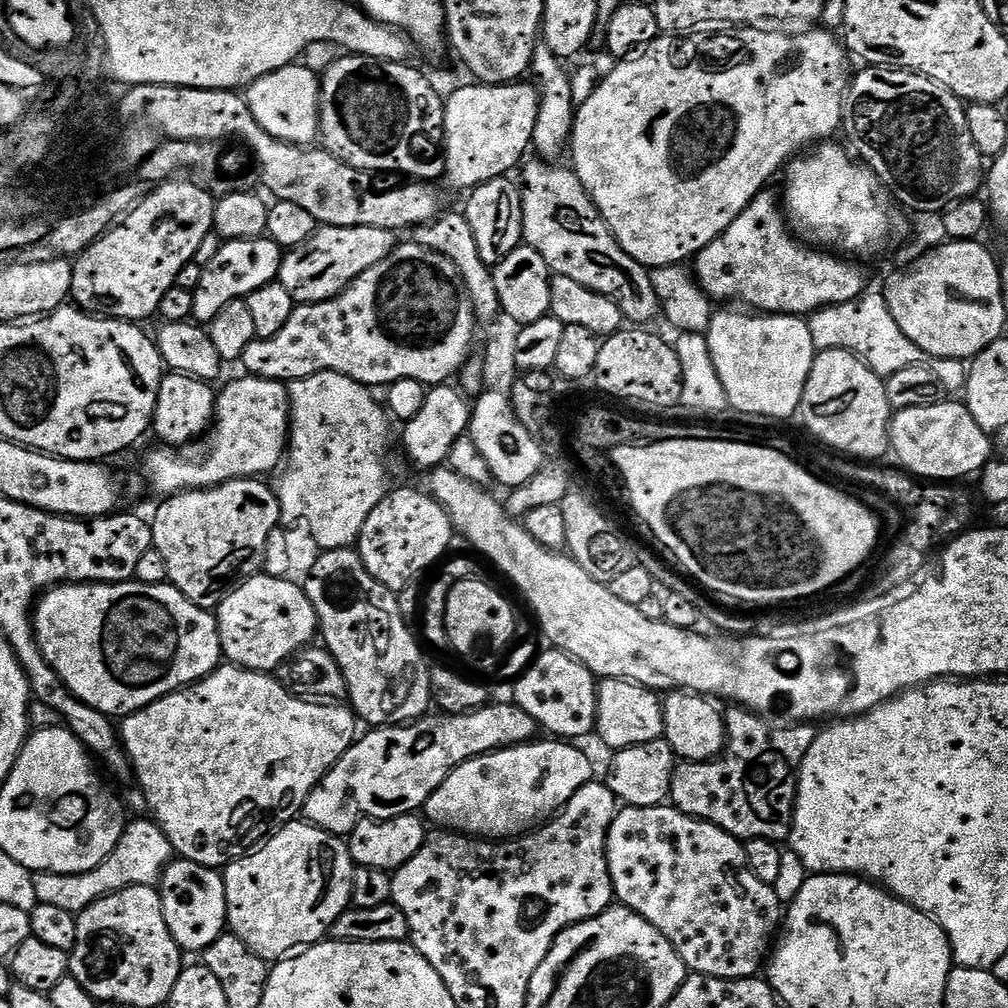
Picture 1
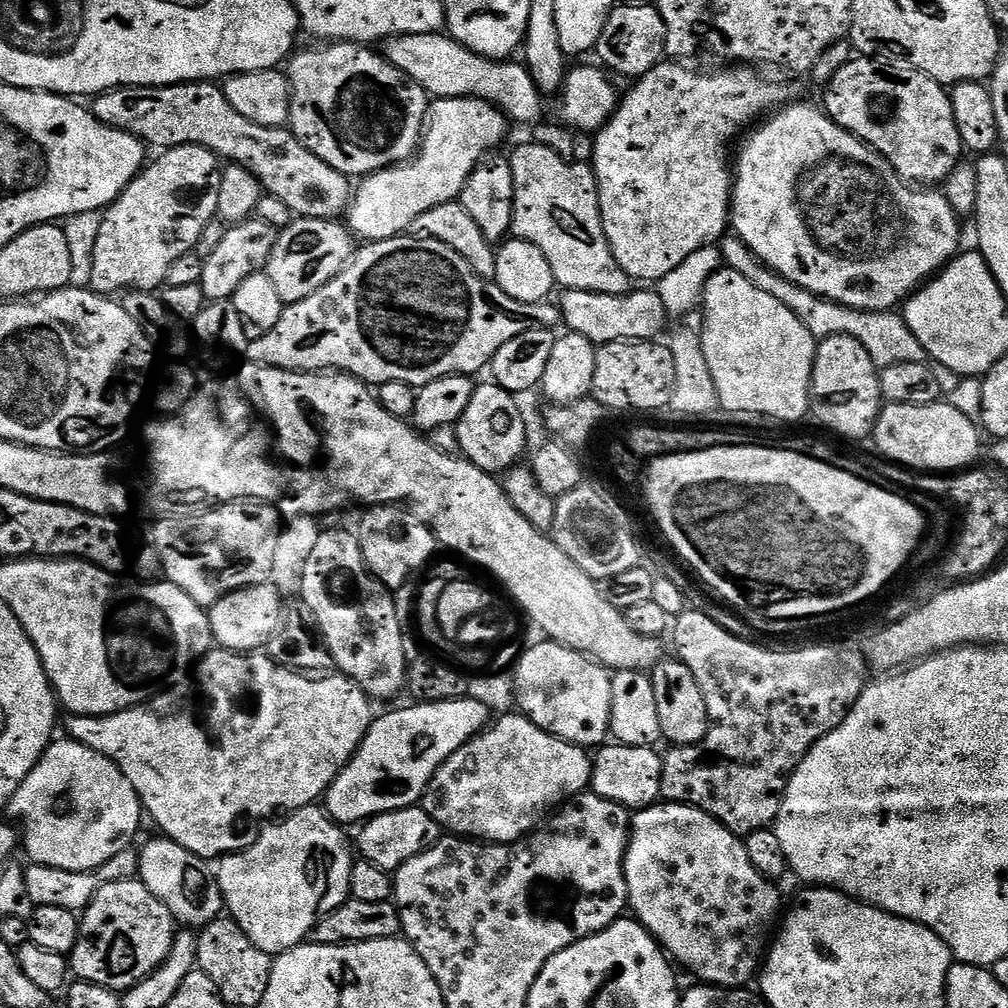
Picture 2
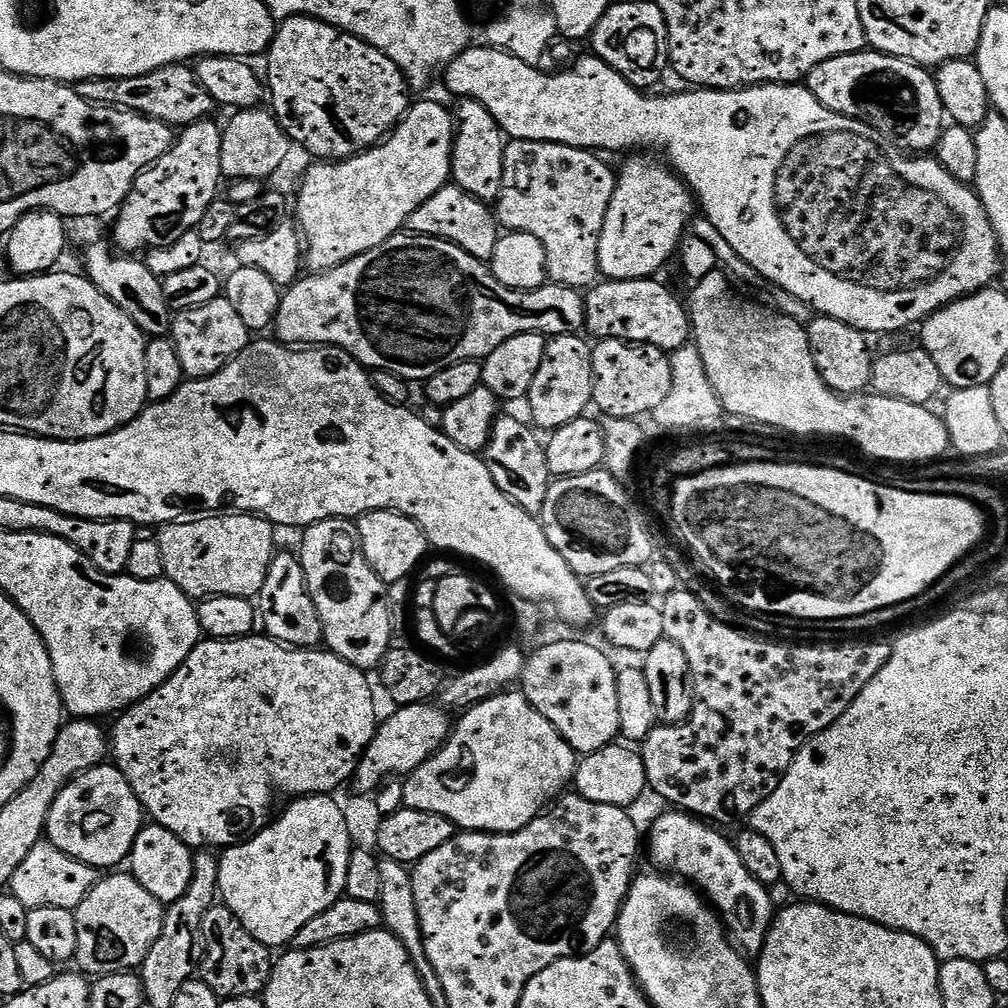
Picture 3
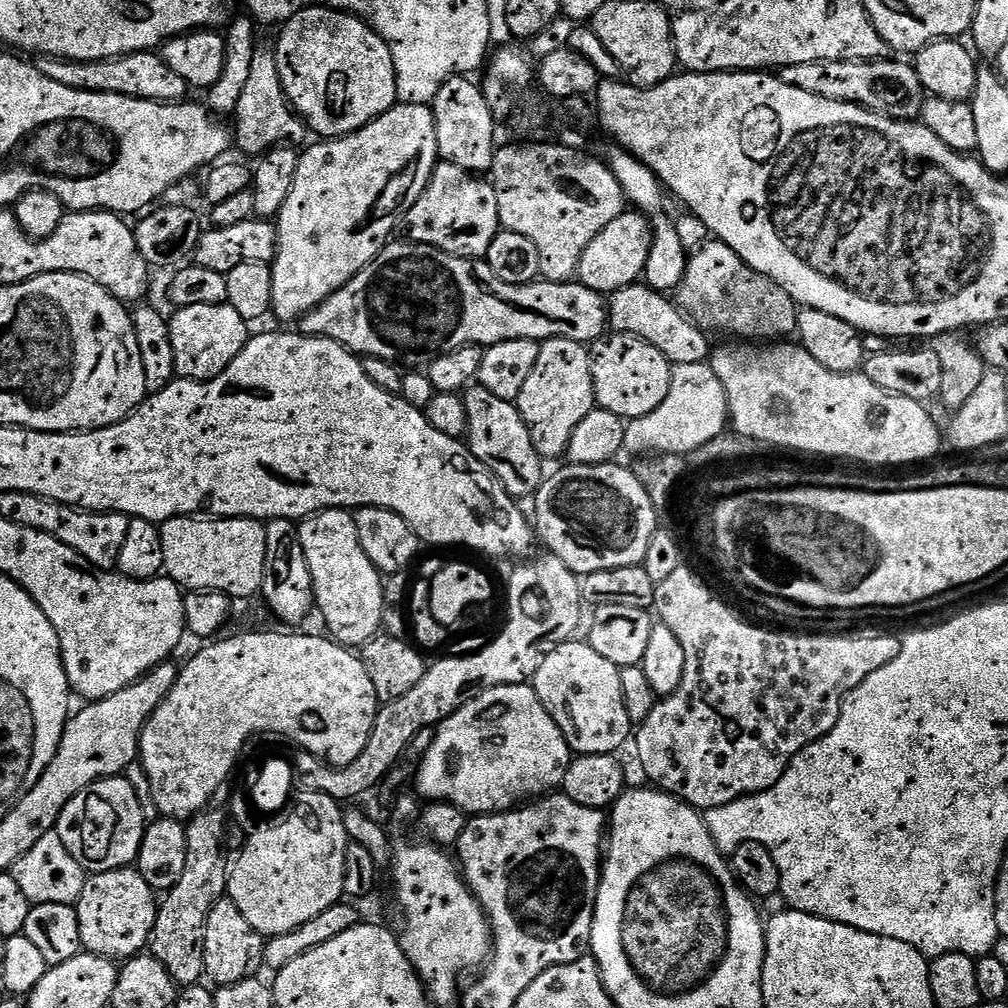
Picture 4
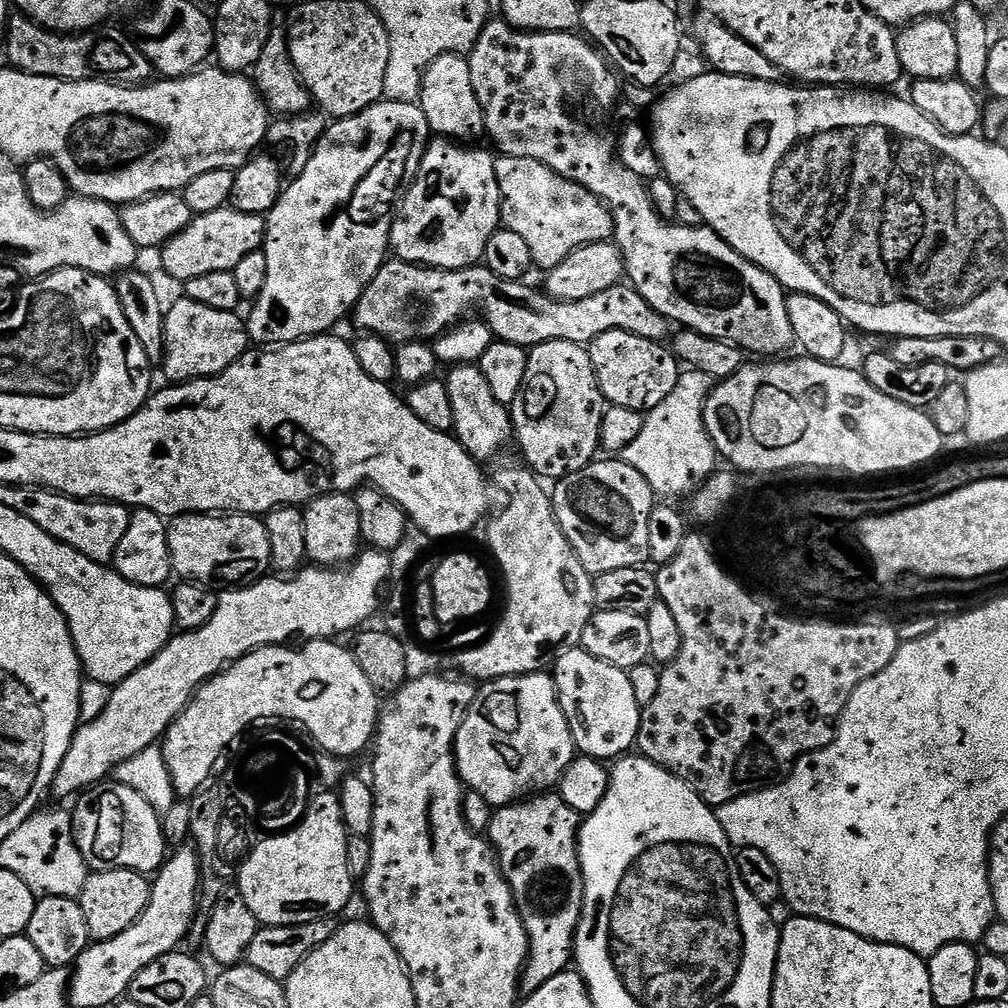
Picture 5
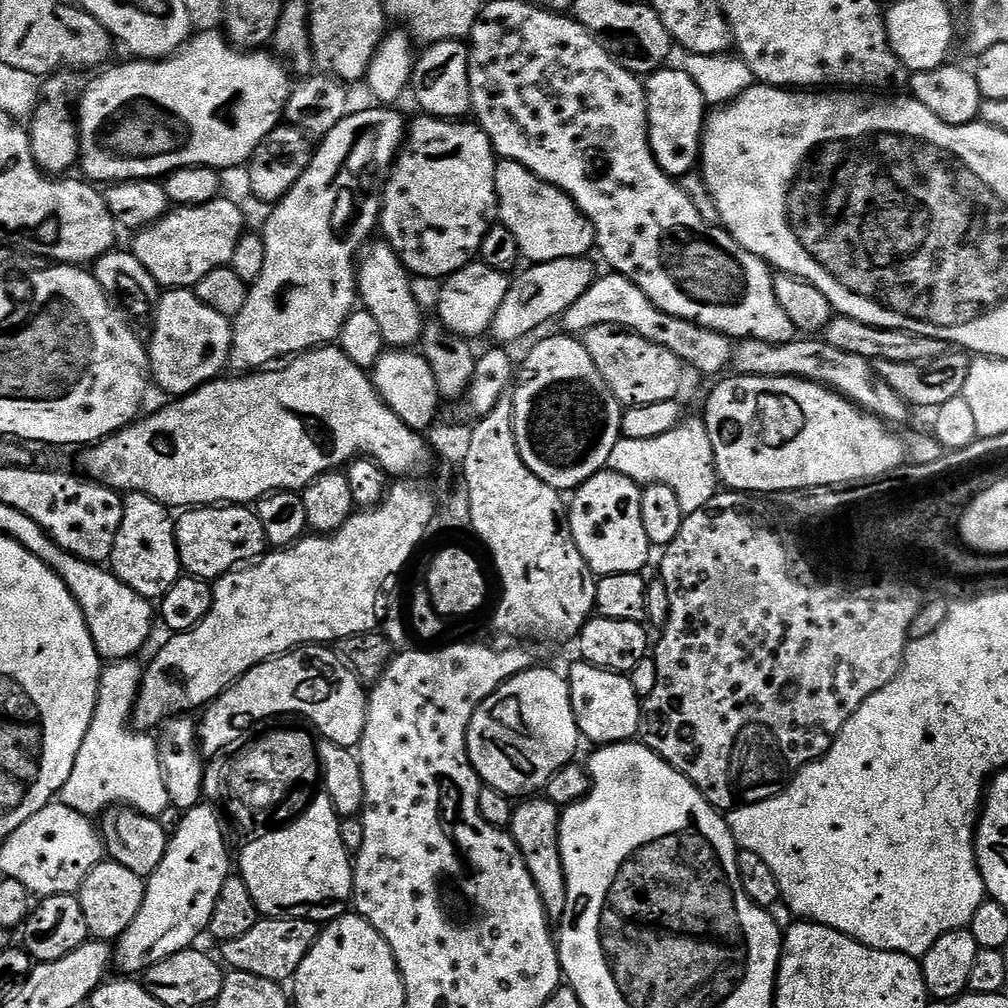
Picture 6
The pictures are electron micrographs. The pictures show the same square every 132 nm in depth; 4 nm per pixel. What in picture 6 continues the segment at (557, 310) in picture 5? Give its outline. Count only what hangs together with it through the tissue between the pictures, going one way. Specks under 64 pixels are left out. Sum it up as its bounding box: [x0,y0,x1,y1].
[562,275,734,377]

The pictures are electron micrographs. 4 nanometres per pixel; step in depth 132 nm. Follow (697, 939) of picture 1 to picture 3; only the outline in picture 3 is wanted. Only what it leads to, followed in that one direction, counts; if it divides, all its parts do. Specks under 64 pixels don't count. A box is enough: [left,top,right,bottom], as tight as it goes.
[646,810,774,957]

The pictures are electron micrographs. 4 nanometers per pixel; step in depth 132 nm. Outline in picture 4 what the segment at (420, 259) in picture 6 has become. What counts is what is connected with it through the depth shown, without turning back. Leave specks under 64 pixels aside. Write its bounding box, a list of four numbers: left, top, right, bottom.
[406,162,502,260]

